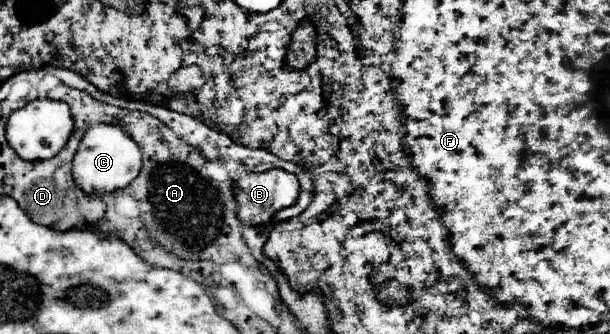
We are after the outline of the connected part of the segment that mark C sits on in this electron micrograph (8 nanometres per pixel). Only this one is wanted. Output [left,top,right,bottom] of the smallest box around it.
[72,124,142,196]

